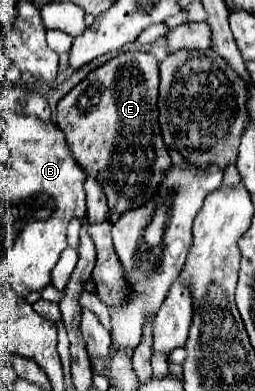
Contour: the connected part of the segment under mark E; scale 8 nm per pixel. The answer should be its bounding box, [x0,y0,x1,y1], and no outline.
[56,51,172,213]

